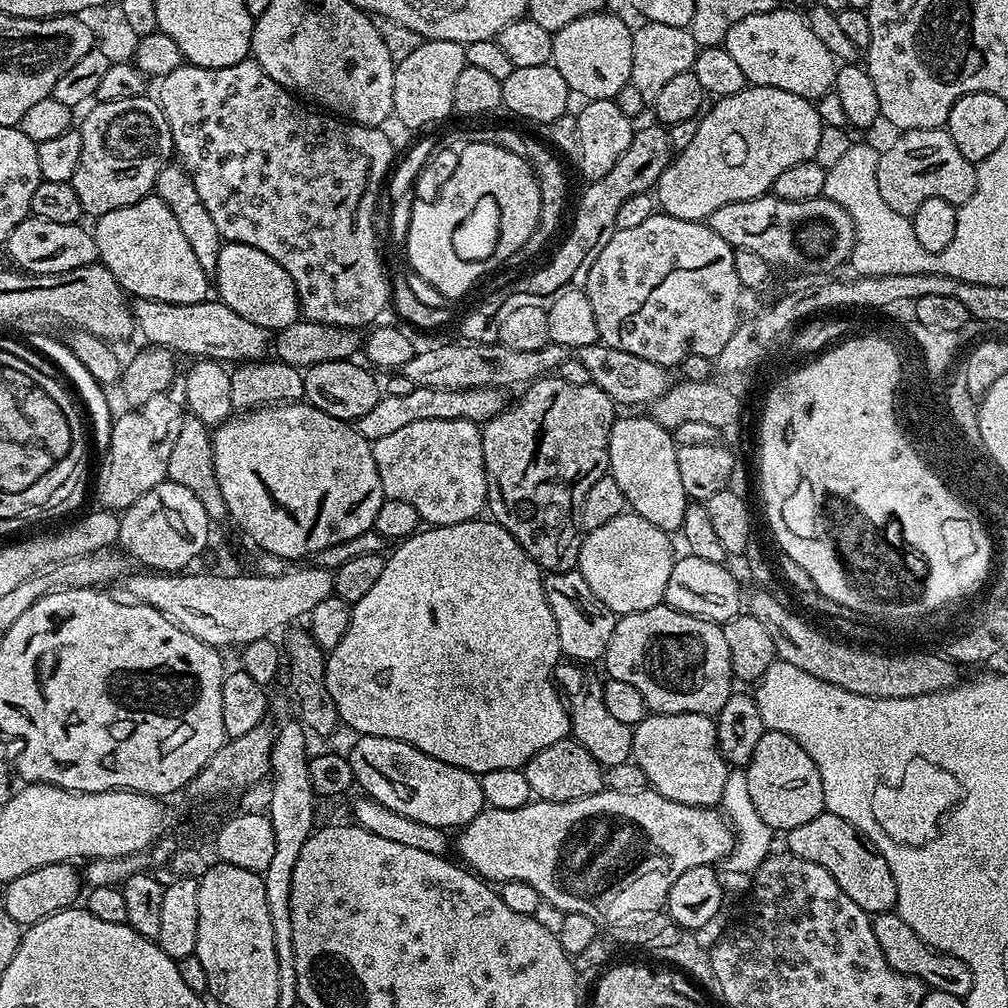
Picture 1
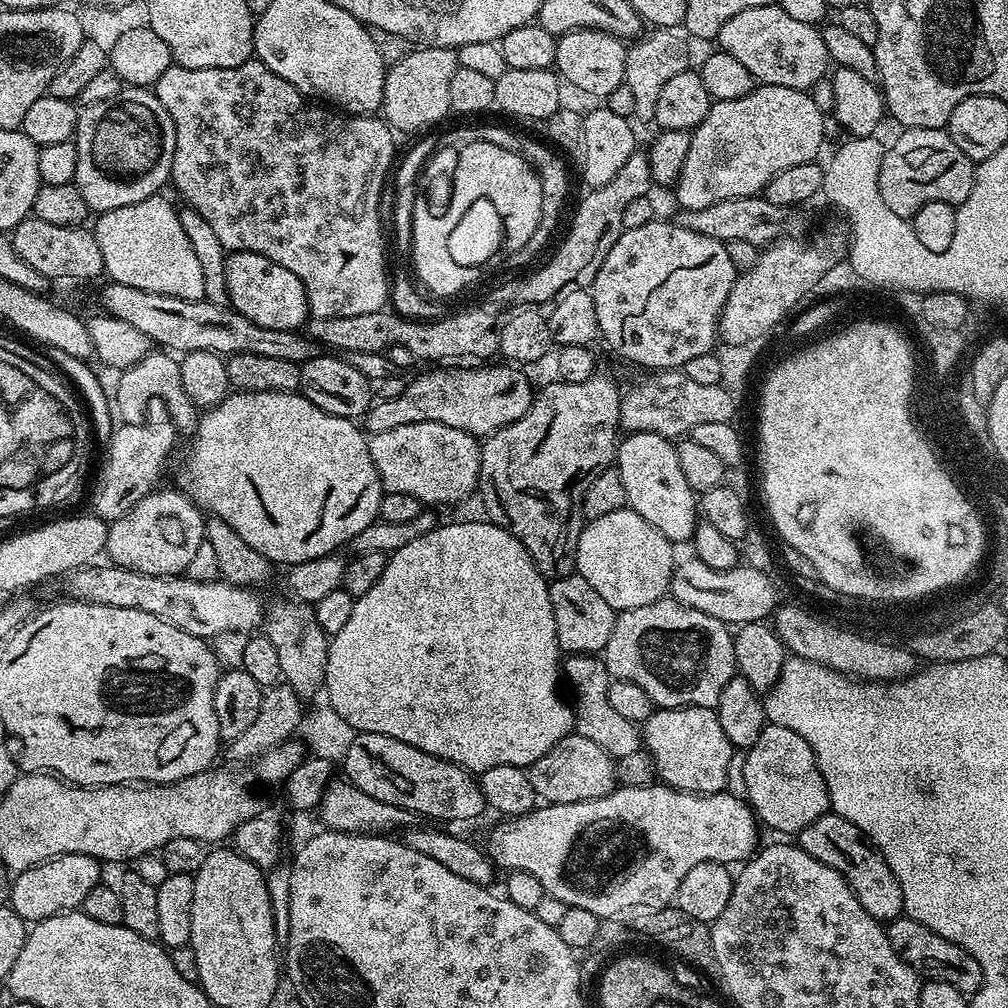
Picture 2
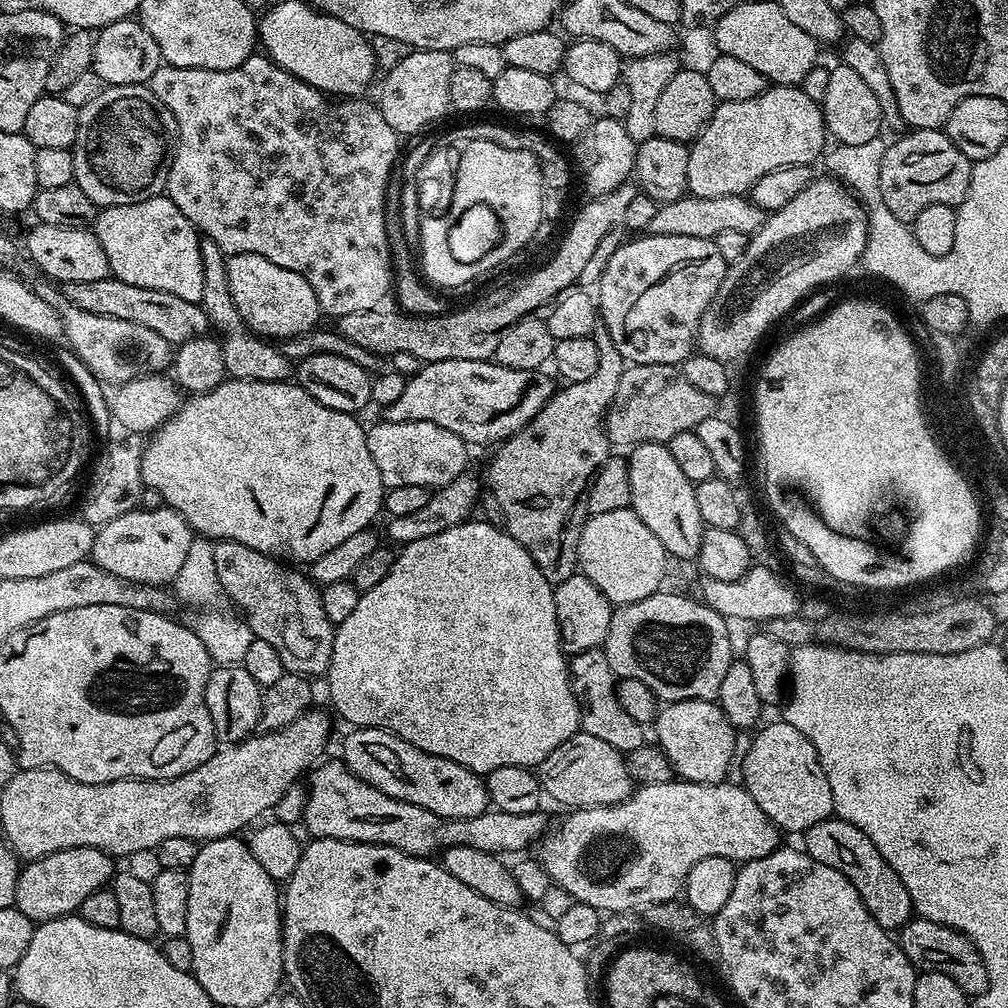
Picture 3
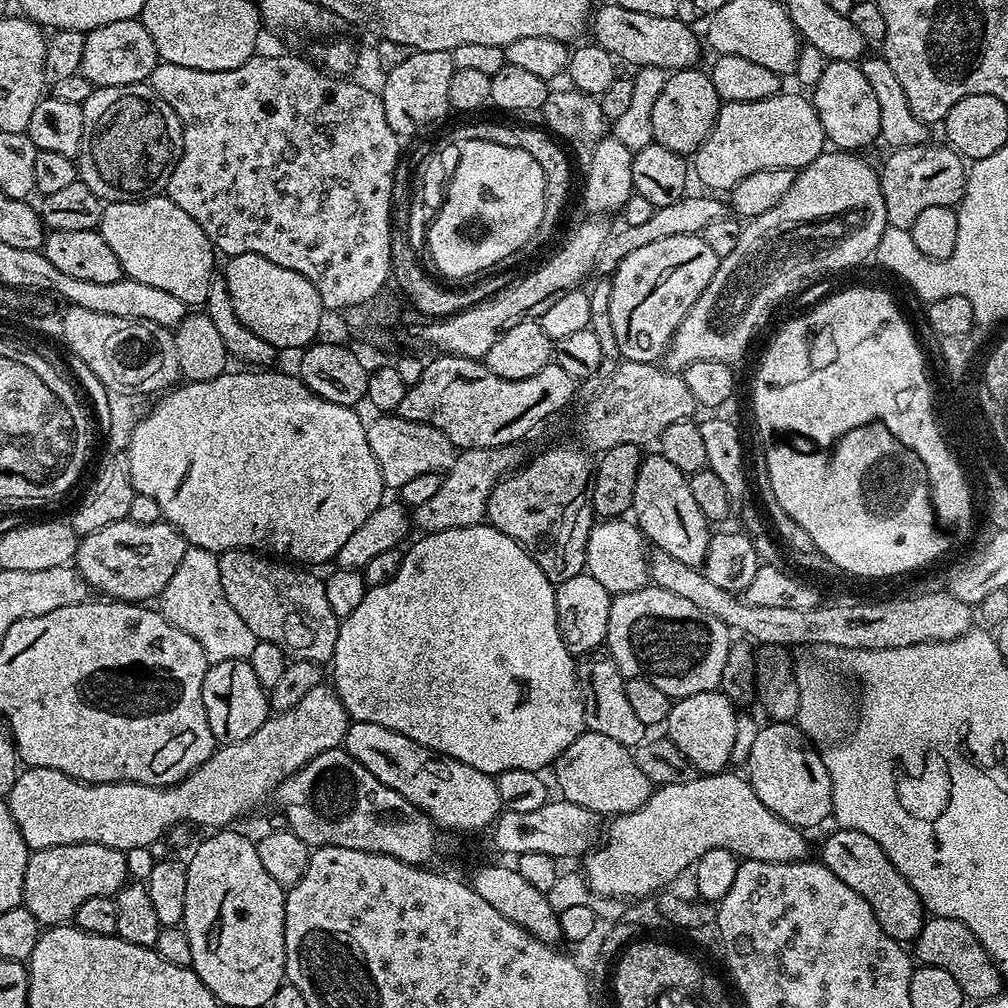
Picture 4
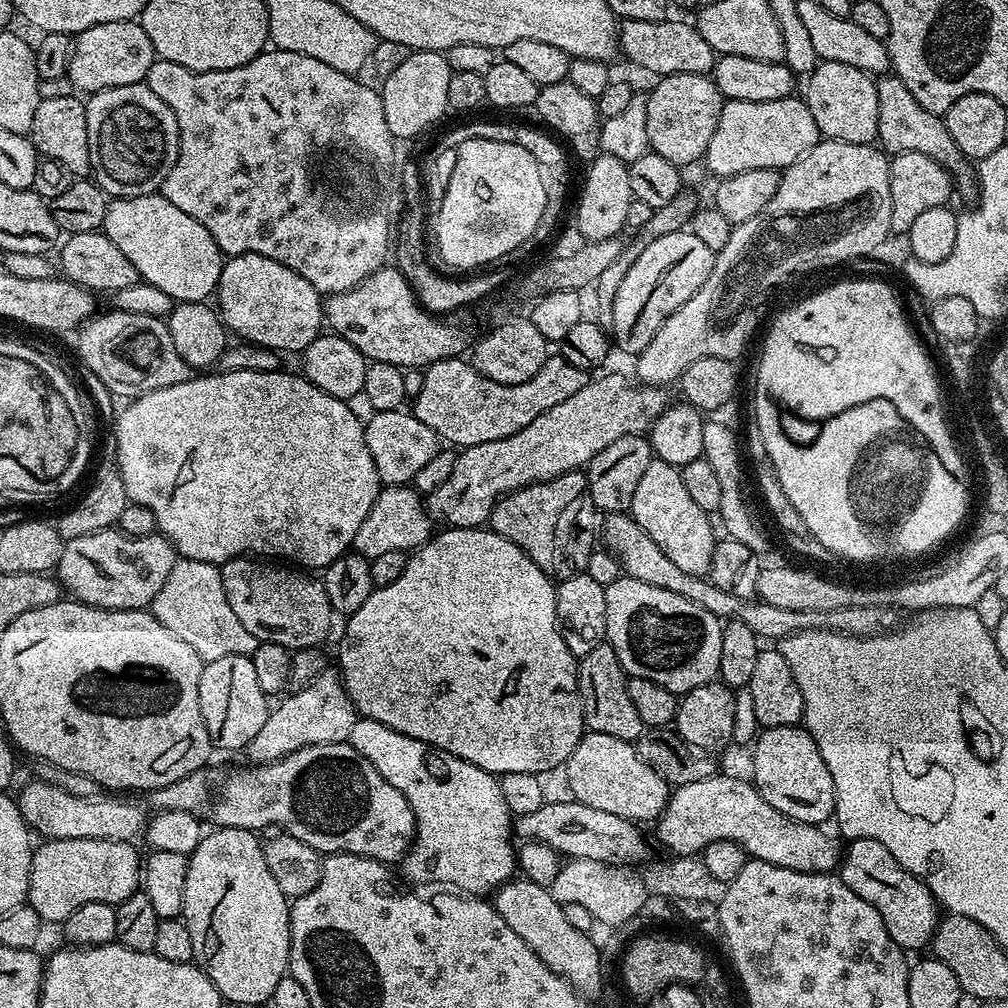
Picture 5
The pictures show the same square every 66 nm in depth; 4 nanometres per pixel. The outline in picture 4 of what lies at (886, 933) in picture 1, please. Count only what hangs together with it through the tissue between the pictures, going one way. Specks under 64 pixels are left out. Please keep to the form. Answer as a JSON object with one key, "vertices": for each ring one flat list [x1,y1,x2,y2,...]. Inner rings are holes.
{"vertices":[[932,916,925,919,922,930,914,941,914,947,916,947,915,959,921,965,929,964,938,966,938,970,946,970,946,974,951,974,954,982,958,982,958,986,969,1001,993,1000,1005,987,1005,977,1000,975,1000,969,996,967,990,954,982,946,982,942,978,942,978,938,970,930,970,926,966,926,954,918]]}

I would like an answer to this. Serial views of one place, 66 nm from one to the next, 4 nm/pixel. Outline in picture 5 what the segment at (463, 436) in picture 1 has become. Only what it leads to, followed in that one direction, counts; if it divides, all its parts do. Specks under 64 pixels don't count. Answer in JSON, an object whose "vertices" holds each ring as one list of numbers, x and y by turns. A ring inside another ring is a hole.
{"vertices":[[408,410,372,412,369,417,364,424,364,437,366,446,370,446,370,458,374,458,381,485,404,486,415,481,418,470,422,470,422,466,437,454,436,432,426,426,426,422,418,422,418,418]]}

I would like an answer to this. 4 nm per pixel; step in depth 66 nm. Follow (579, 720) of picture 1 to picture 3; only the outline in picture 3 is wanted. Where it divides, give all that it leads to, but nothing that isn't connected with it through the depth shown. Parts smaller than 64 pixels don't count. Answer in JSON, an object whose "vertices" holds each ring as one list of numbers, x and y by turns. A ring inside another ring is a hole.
{"vertices":[[603,647,591,648,585,652,575,653,570,660,572,677,572,693,580,707,580,727,586,734,594,734,594,738,602,738,602,742,610,742,614,750,622,753,638,750,646,743,645,725,634,722,626,710,618,703,616,682,618,677,610,670,610,662,606,658]]}

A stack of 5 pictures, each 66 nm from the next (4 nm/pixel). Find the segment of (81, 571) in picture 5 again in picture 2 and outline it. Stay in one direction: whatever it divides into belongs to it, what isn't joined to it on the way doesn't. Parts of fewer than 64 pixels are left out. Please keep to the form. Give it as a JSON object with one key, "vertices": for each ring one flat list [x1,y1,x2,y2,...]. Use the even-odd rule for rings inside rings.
{"vertices":[[161,487,154,490,142,502,135,504,122,518,111,521,108,526,108,546,106,556,111,563,119,568,129,568,142,574,154,574,155,576,179,576,187,573,194,553,198,546,205,541,205,513,192,503,192,497,183,491,171,492,170,489]]}

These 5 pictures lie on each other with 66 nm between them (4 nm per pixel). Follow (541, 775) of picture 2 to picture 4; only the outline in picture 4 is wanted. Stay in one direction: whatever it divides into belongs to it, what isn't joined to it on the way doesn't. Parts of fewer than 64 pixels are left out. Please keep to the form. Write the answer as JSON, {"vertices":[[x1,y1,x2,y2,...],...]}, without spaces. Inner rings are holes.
{"vertices":[[585,730,554,765,556,784,560,787,559,795,565,800,574,802,586,810,615,818,625,812,641,808,649,800,654,785,648,781,646,774,638,770,633,753,622,742,606,738,606,734]]}

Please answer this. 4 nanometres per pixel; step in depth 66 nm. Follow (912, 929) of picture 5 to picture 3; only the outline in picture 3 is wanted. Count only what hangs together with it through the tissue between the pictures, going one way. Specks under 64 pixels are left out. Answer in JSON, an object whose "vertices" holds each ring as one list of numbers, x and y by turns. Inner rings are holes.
{"vertices":[[829,818,810,826,807,832,803,833,803,851,807,852,810,858,822,862,822,866,830,866,841,872,846,879,858,890,866,910,878,922,878,926,889,930,899,930,913,919,912,899,906,894,906,886,902,886,902,878,894,874,892,867,885,862,882,854,870,842,858,826,839,818]]}

